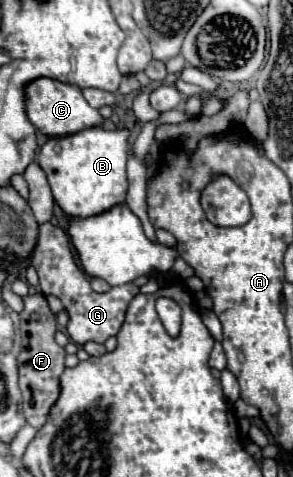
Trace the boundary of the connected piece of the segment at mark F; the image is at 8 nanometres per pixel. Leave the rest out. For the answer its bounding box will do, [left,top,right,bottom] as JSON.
[18,293,66,429]

